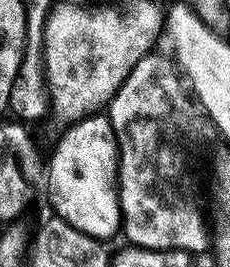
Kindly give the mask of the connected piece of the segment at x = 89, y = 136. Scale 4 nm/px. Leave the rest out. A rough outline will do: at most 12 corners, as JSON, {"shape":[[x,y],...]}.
{"shape":[[70,124],[47,161],[52,212],[98,239],[122,228],[117,137]]}

